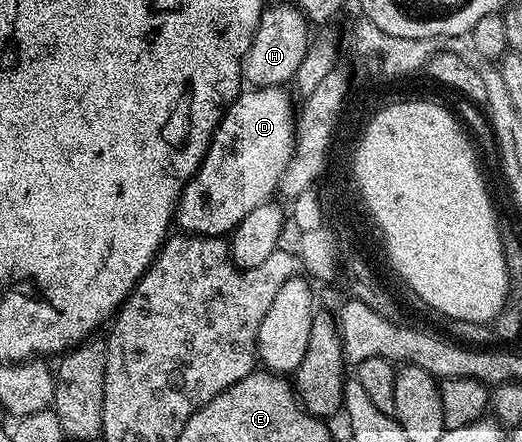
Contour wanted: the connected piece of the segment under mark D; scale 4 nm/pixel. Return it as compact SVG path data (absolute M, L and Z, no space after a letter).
M285 86L246 89L227 107L198 172L186 182L186 188L178 199L176 223L182 226L179 228L183 232L191 235L229 236L240 225L240 221L252 213L252 209L267 202L273 196L270 194L279 190L282 174L293 158L295 149L296 107L290 104L290 95L286 90Z

